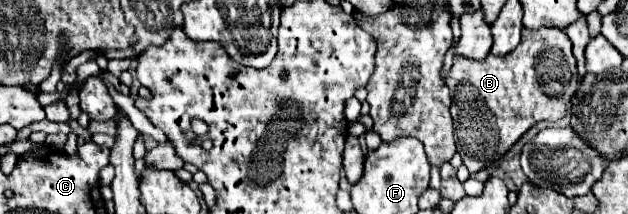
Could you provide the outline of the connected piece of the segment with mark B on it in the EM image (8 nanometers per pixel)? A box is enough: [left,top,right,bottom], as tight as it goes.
[445,28,579,174]

